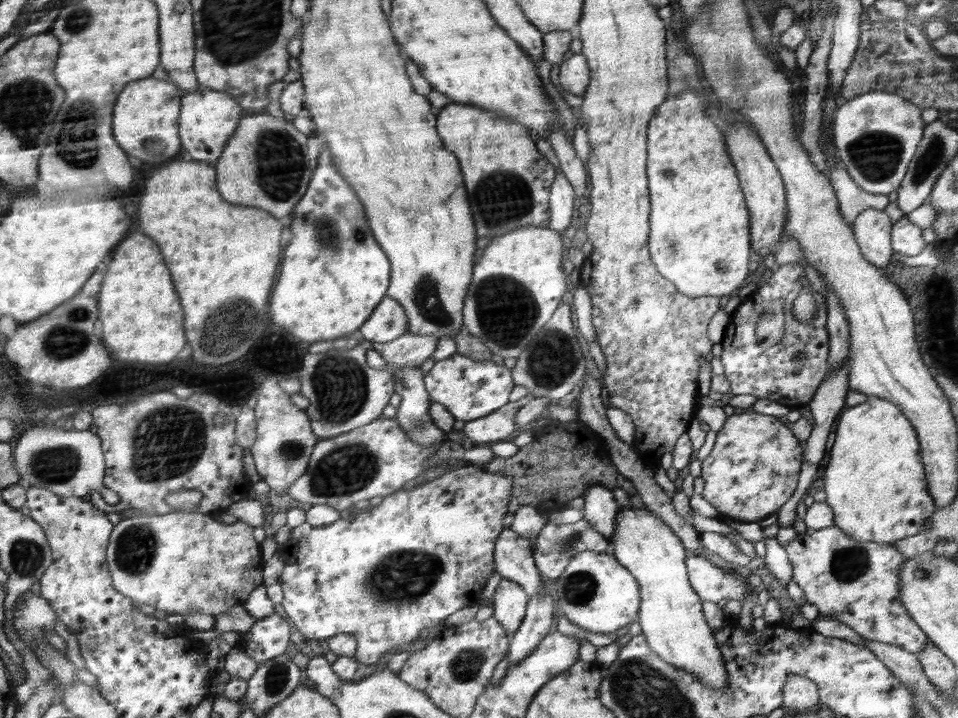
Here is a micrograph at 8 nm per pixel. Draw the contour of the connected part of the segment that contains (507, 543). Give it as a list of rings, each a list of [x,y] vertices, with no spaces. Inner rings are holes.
[[[510,528],[502,530],[497,538],[497,573],[517,582],[529,598],[537,595],[544,586],[530,546],[527,538]]]

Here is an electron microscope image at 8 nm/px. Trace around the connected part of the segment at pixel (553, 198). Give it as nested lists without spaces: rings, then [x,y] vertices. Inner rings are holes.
[[[563,171],[557,172],[557,180],[554,181],[552,195],[549,197],[549,210],[552,212],[552,220],[549,228],[559,233],[570,231],[570,220],[575,213],[573,200],[575,192],[573,186],[563,175]]]

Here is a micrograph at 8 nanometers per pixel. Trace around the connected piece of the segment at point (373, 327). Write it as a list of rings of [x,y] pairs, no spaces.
[[[385,298],[376,306],[358,332],[363,340],[390,342],[408,330],[408,317],[397,300]]]

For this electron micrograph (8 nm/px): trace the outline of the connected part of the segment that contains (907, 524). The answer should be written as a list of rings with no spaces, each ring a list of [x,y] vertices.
[[[869,397],[867,401],[848,408],[837,421],[835,442],[823,477],[825,502],[834,513],[833,526],[859,541],[878,544],[892,545],[896,540],[914,536],[924,518],[936,510],[916,428],[898,405],[878,397]]]

